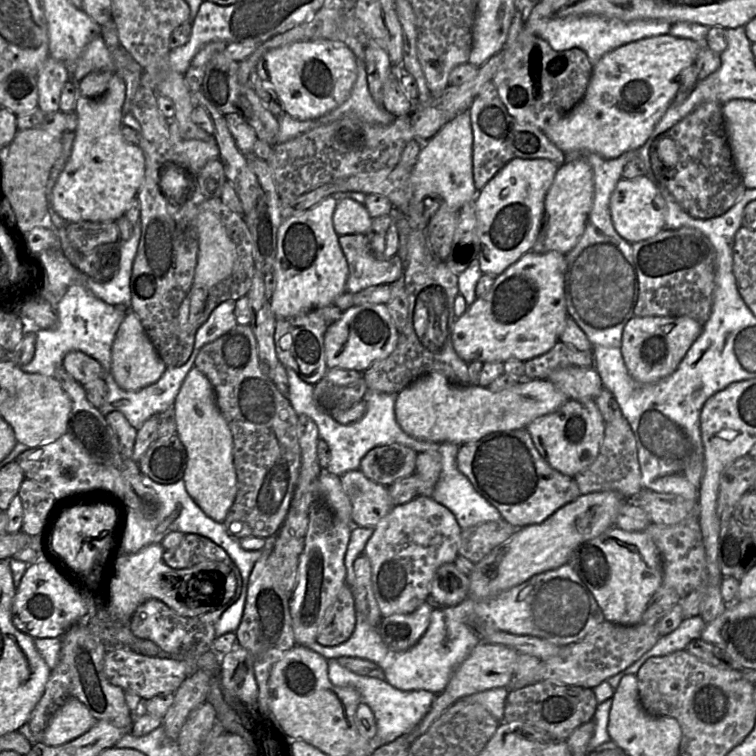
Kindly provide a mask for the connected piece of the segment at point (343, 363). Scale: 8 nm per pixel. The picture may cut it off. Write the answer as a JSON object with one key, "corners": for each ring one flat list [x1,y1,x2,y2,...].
{"corners":[[365,303,343,311,342,316,330,325,324,335,327,369,341,368,360,373,375,362,387,358,395,349,399,332,386,304]]}

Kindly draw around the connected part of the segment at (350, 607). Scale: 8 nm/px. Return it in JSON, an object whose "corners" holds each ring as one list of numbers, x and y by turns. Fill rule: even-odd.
{"corners":[[345,584,335,602,327,609,318,629,316,641,323,646,339,645,352,635,356,611,352,591]]}

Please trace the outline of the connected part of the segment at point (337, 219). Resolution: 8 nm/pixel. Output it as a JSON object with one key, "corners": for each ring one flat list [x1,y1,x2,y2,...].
{"corners":[[350,198,339,199,332,216,333,227,338,235,366,235,372,220,365,206]]}

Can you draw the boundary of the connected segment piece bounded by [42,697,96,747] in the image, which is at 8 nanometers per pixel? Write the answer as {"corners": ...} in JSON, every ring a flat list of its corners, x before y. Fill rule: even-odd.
{"corners":[[70,697,50,718,42,742,53,747,63,745,86,733,95,723,85,705]]}

